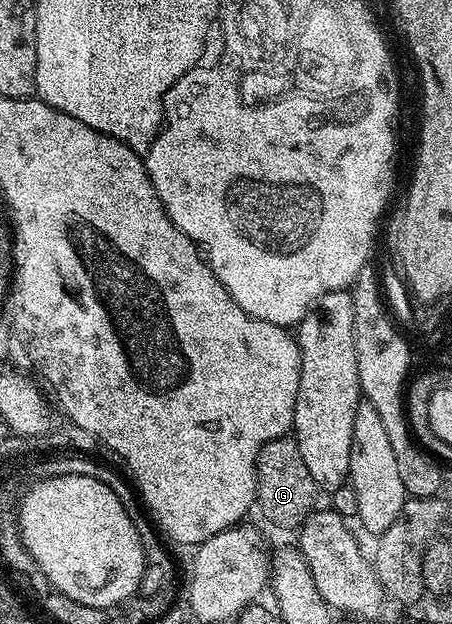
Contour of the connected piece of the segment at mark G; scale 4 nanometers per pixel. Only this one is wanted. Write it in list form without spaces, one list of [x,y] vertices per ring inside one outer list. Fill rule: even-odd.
[[[285,435],[264,444],[256,460],[256,507],[261,515],[280,529],[299,530],[313,513],[318,487],[303,462],[295,436]]]

